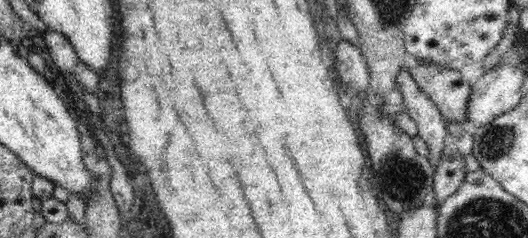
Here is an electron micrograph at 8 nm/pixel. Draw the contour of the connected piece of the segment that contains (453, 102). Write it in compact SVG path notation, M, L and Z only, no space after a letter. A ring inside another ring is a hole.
M417 63L416 67L408 70L418 87L430 96L446 120L454 123L467 121L471 78L462 77L453 69L436 68L428 63Z

